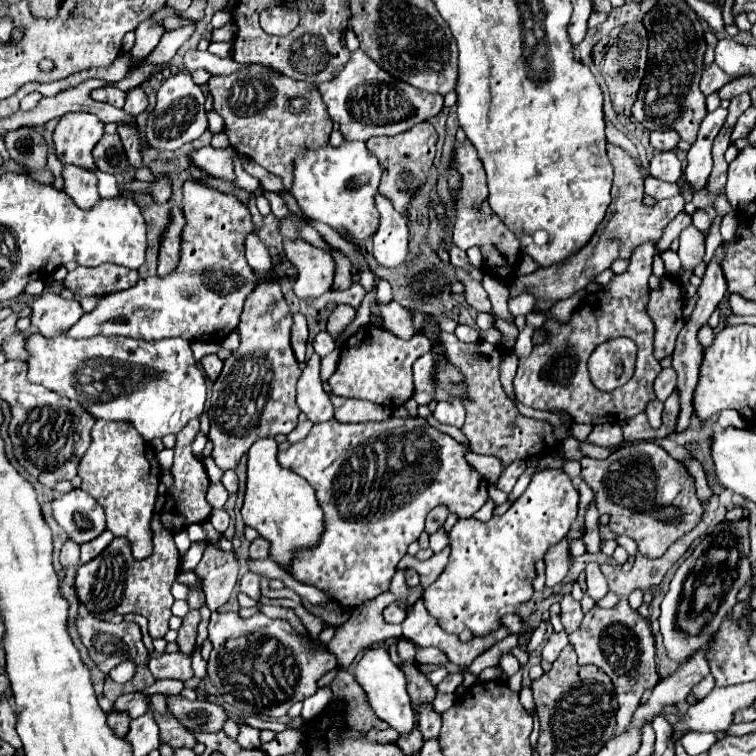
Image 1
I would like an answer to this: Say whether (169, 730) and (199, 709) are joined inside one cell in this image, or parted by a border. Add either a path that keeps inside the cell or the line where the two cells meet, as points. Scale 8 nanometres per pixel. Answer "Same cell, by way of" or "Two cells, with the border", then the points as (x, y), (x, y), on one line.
Two cells, with the border (168, 710), (170, 710), (171, 713), (176, 717), (176, 720), (180, 721), (180, 724), (184, 725), (184, 728), (187, 728), (190, 732), (194, 733)

